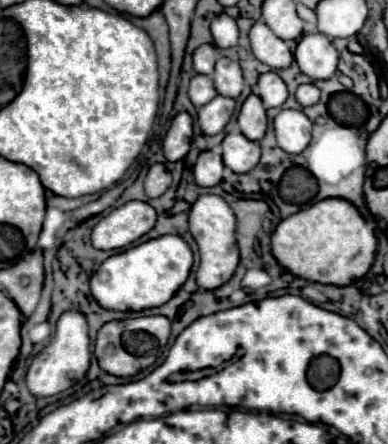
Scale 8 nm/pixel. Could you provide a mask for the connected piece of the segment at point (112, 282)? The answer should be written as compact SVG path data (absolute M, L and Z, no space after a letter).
M159 236L107 258L91 278L91 294L107 310L147 310L171 300L185 284L193 266L193 252L181 236Z

